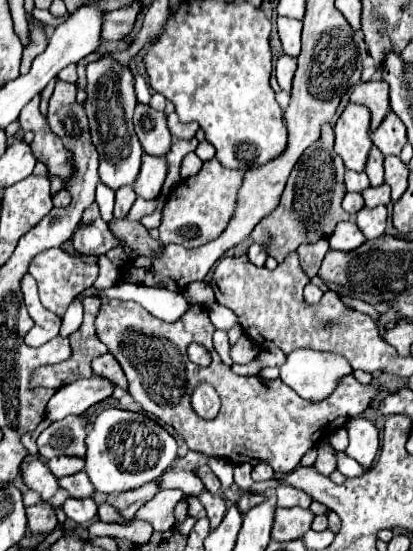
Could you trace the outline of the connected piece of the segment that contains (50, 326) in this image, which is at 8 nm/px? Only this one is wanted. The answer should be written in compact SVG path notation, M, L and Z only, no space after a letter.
M25 274L21 280L21 292L29 315L35 322L33 330L25 336L27 346L41 346L59 334L61 318L49 312L40 302L37 294L37 283L30 274Z

